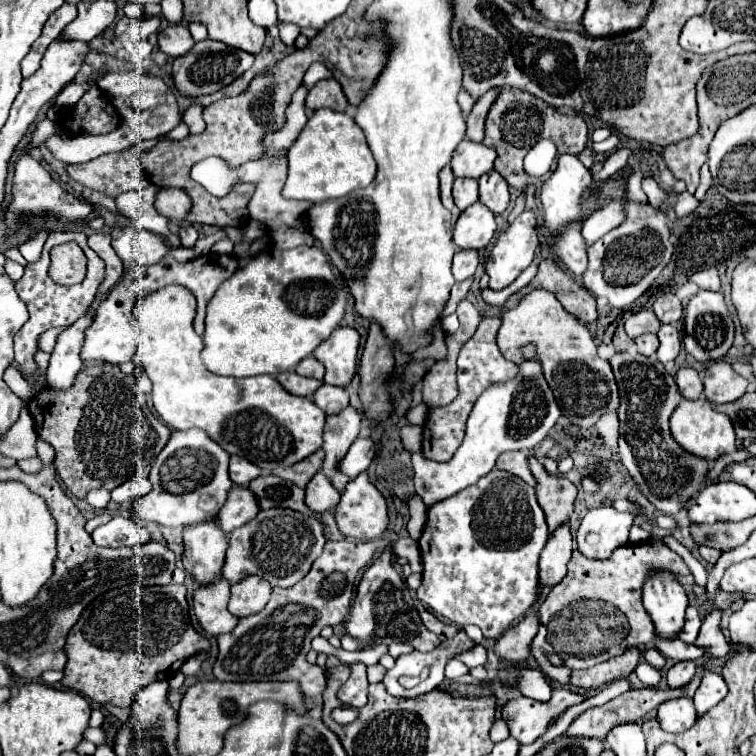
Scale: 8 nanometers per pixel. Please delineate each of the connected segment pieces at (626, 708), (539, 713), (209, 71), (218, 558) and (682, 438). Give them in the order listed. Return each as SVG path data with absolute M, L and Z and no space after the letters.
M696 674L696 678L694 678L690 684L682 686L682 688L678 688L678 690L662 690L662 688L628 690L628 692L620 694L618 698L606 702L604 706L590 708L590 710L586 710L584 714L580 714L580 716L570 724L570 728L564 732L564 736L570 736L570 738L578 736L578 738L598 738L598 740L606 740L606 734L608 734L614 726L618 726L618 724L628 724L628 722L638 722L638 720L644 718L648 712L656 710L664 700L670 700L670 698L682 698L682 696L692 698L694 692L696 692L696 688L700 686L700 680L702 680L702 676Z
M554 688L548 702L518 696L502 704L502 720L510 726L512 736L520 744L532 744L546 732L554 718L558 718L572 704L580 704L584 700L584 696L574 694L568 688Z
M206 38L202 42L196 42L196 46L188 54L174 60L172 76L174 76L176 88L180 90L182 96L196 98L196 96L204 96L204 94L212 94L212 92L222 90L224 86L234 82L240 74L244 74L252 64L254 64L252 54L238 50L238 48L232 48L232 46L226 46L224 42L216 42L216 40Z
M214 520L202 526L186 526L184 548L184 568L198 584L206 586L222 578L228 538Z
M706 398L682 400L678 404L678 408L674 410L672 418L670 418L670 432L672 432L672 438L688 454L694 454L694 456L698 456L702 460L708 460L708 462L714 462L712 460L714 456L720 458L724 454L730 454L734 450L738 450L738 446L736 446L736 434L734 434L730 418L726 418L726 414L714 410L714 406Z

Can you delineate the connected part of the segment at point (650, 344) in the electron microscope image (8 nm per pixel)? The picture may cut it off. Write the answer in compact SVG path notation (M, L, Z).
M642 334L636 338L636 346L644 356L652 356L658 350L658 336L656 334Z

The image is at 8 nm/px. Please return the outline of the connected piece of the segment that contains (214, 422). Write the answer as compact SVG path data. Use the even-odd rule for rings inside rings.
M170 284L156 292L142 296L134 306L136 328L138 328L138 348L140 360L152 380L152 402L162 420L174 430L200 428L214 442L218 442L228 454L238 454L256 466L262 466L264 472L270 472L278 466L292 466L302 458L310 456L314 450L322 446L324 410L318 410L310 398L298 398L286 392L274 376L250 376L250 378L230 378L212 374L206 366L202 366L200 350L202 340L192 328L192 320L196 314L196 298L186 286Z

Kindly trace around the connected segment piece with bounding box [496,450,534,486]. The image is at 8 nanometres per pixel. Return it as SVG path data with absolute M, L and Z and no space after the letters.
M522 450L500 454L498 462L496 462L496 468L518 474L518 478L524 478L524 482L534 486L534 476L528 470L528 458L526 458L526 452L522 452Z

